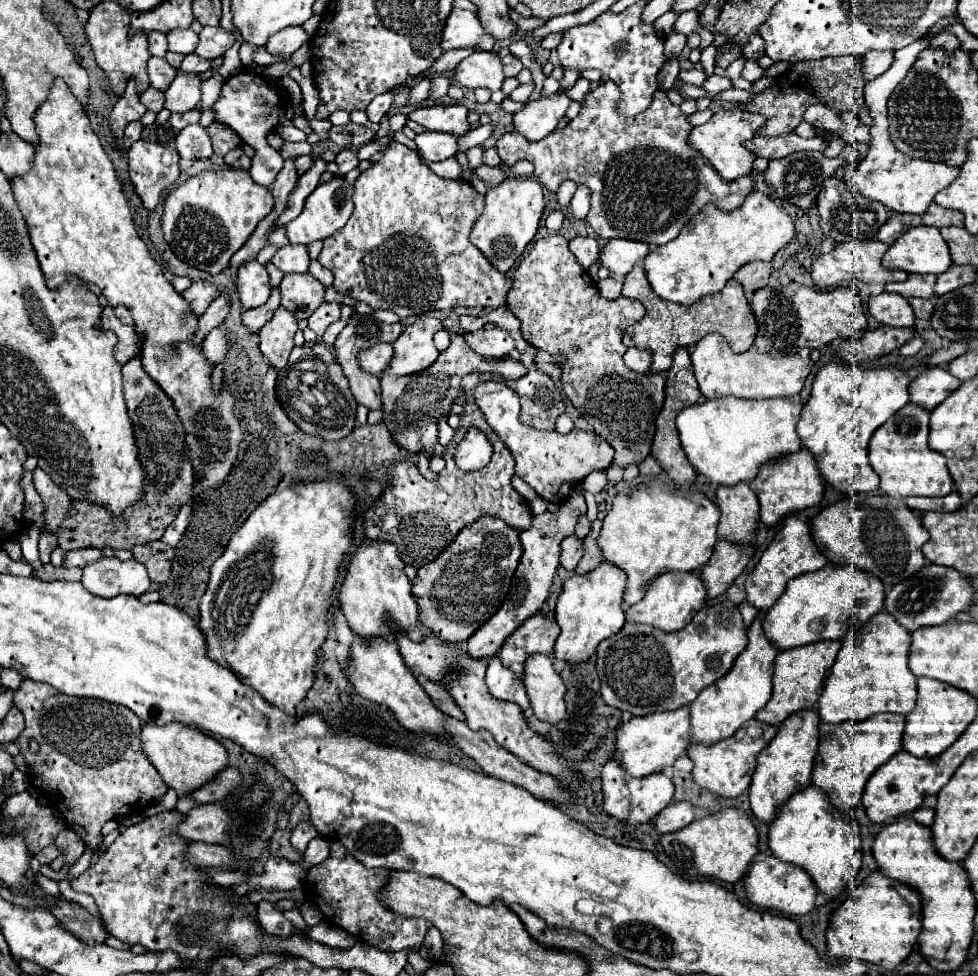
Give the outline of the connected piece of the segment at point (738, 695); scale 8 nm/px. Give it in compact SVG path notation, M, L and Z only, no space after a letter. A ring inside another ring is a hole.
M760 613L748 627L748 647L736 659L730 673L718 679L714 685L706 687L690 705L690 743L714 745L732 737L740 725L754 719L754 715L768 703L772 695L772 673L778 649L774 649L766 639L762 631L762 617L764 613Z

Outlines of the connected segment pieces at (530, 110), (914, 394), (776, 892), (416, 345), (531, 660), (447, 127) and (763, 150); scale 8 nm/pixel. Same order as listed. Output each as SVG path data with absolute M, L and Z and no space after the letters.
M554 93L528 103L522 111L514 115L514 127L528 141L540 141L552 133L558 121L564 117L570 105L570 98L564 93Z
M922 369L918 377L910 383L910 403L920 405L926 411L932 411L938 407L952 391L956 391L962 383L956 377L950 377L946 369Z
M774 855L750 865L748 875L744 879L744 891L752 905L758 905L762 909L774 909L792 917L810 913L816 901L816 887L808 873L804 869L798 869L798 865L778 861Z
M421 316L416 323L408 325L402 335L392 343L394 359L384 373L390 375L412 375L428 369L438 359L438 349L434 347L434 333L442 329L442 321Z
M534 653L524 661L524 677L522 683L526 687L532 709L540 721L558 723L566 717L564 705L564 683L560 675L552 667L552 659L548 655Z
M434 105L416 109L410 113L410 119L424 125L428 131L450 133L458 139L472 129L468 123L468 109L464 105Z
M788 133L788 135L780 135L780 137L756 135L750 141L746 141L744 147L748 151L752 151L756 157L780 159L780 157L786 157L794 151L824 151L826 141L822 137L804 139L804 137L798 137L796 133Z

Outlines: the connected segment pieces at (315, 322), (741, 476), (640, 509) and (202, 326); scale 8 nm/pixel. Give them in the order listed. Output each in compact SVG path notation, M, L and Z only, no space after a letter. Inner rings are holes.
M338 301L322 303L322 305L312 313L312 317L308 319L308 327L310 327L312 331L316 331L318 337L322 337L324 331L328 329L328 325L334 323L334 321L338 321L340 315L342 315L342 303L338 303Z
M722 397L722 399L704 401L700 405L696 403L696 405L686 407L678 415L676 425L678 425L678 431L682 435L682 449L688 453L686 457L692 463L692 467L718 485L736 485L740 481L752 481L764 463L772 463L774 459L788 455L788 453L794 453L802 447L802 443L796 441L798 437L794 433L794 427L800 419L802 407L804 405L800 401L792 401L792 399L752 401L752 399Z
M660 479L642 483L632 493L618 493L612 509L602 519L598 547L604 561L620 567L628 575L624 603L638 603L650 581L666 571L692 573L708 563L714 543L718 541L718 519L718 507L702 493L694 493L692 501L682 491L668 491Z
M220 295L216 301L212 301L210 307L206 309L206 313L200 315L200 319L198 319L198 329L194 331L192 343L194 345L202 345L204 337L208 335L208 331L218 327L226 319L228 311L230 311L230 301L228 301L226 295Z

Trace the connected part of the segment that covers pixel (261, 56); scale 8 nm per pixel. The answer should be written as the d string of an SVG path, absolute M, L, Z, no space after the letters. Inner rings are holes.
M258 47L256 53L254 53L254 63L260 65L260 67L266 67L270 63L277 63L279 59L275 55L270 55L264 47Z

